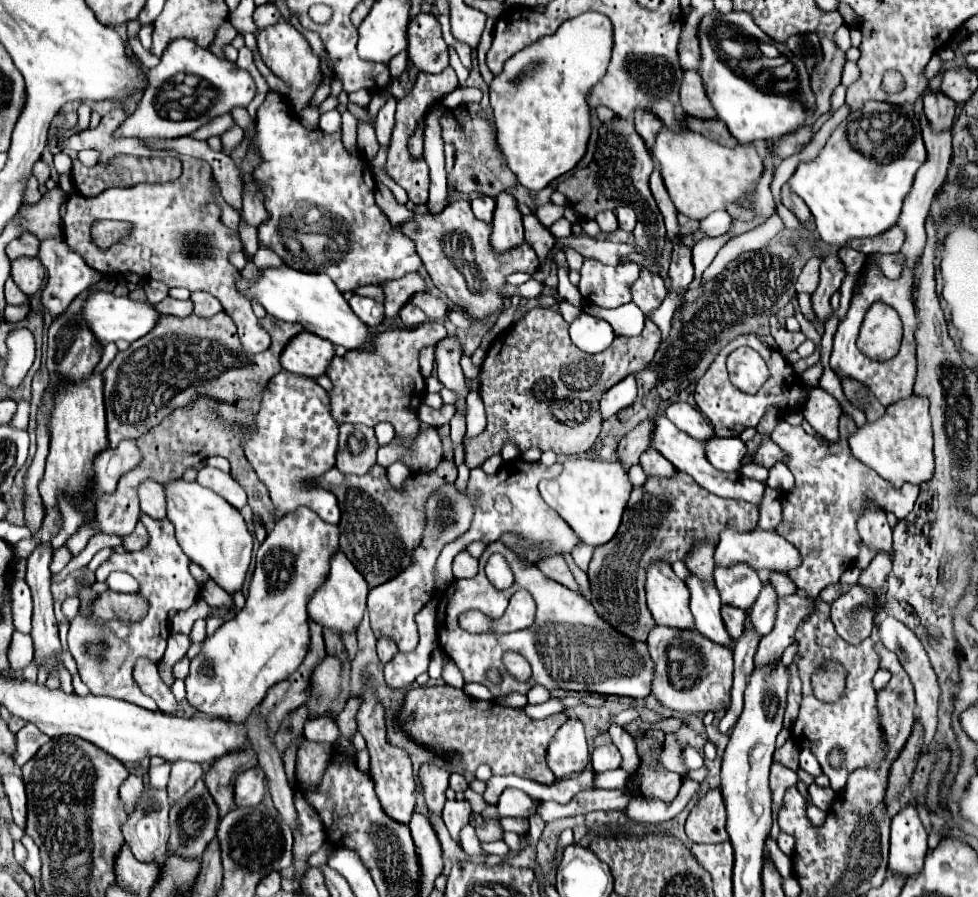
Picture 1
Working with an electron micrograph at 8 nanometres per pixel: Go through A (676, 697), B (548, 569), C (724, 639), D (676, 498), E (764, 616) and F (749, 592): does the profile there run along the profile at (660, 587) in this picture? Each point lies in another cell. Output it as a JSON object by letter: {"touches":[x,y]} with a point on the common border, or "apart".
{"A":{"touches":[675,628]},"B":"apart","C":{"touches":[689,605]},"D":{"touches":[644,588]},"E":"apart","F":"apart"}

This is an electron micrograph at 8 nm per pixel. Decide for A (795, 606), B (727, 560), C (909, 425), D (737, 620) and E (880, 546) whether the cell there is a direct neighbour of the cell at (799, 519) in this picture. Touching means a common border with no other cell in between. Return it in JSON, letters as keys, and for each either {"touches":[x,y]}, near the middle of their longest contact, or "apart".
{"A":{"touches":[807,595]},"B":{"touches":[793,546]},"C":{"touches":[873,469]},"D":"apart","E":{"touches":[856,524]}}

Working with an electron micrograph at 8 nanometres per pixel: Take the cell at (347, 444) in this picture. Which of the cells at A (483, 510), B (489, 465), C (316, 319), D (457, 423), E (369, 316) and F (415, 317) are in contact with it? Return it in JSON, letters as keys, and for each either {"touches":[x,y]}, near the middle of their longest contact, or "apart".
{"A":"apart","B":"apart","C":"apart","D":"apart","E":"apart","F":"apart"}

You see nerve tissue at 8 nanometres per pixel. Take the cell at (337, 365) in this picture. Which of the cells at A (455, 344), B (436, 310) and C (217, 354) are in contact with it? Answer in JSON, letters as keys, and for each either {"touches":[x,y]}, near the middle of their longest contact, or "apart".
{"A":{"touches":[439,339]},"B":{"touches":[434,320]},"C":"apart"}

